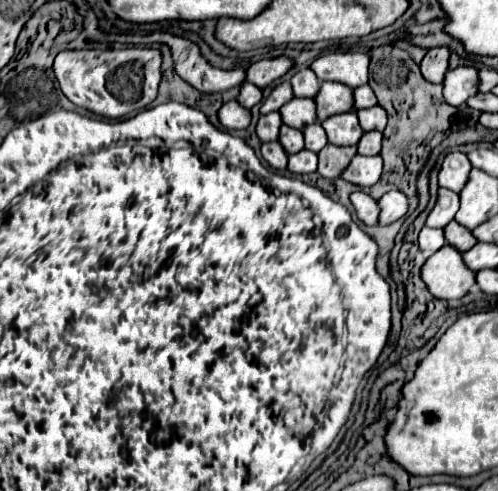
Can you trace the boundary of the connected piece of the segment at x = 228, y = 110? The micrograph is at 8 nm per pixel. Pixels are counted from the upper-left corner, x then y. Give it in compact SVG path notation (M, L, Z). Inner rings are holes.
M230 100L220 108L218 118L222 126L228 130L242 130L242 128L248 128L250 124L250 110L238 104L238 100Z

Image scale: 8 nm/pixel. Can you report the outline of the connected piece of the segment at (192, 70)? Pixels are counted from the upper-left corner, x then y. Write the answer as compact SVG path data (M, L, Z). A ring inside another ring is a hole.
M164 32L162 42L166 42L172 48L176 72L200 92L224 92L234 86L242 86L246 82L244 68L234 68L234 70L214 68L202 56L200 48L184 36Z

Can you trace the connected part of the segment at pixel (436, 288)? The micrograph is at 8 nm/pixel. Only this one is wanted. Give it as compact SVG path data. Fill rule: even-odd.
M446 244L422 266L422 280L432 296L456 300L466 296L476 284L476 272L470 272L464 264L462 252L456 252L456 248Z

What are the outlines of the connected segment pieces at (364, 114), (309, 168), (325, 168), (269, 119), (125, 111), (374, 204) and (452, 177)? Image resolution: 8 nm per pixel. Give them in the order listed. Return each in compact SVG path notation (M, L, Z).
M372 106L368 110L358 110L356 114L358 114L360 126L362 126L364 132L370 132L370 130L380 130L382 132L388 124L388 114L380 106Z
M300 150L288 158L288 170L294 174L310 174L318 168L318 154Z
M326 144L320 150L320 176L328 178L328 180L336 180L340 178L340 174L344 172L344 168L348 168L350 160L356 156L356 146L334 146L334 144Z
M270 112L270 114L260 116L258 126L256 126L256 134L258 134L258 138L262 142L272 142L272 140L278 140L280 126L282 126L280 114L278 112Z
M122 48L122 50L64 50L56 56L54 62L56 78L60 82L62 92L80 108L92 110L98 116L106 118L122 118L134 112L144 110L158 96L158 88L162 82L162 52L158 48Z
M354 192L350 194L350 200L356 208L356 214L358 218L368 224L368 226L378 226L378 218L380 218L380 206L378 206L378 200L372 198L370 194L366 192Z
M450 152L444 158L442 170L440 170L440 186L450 188L454 192L460 192L460 188L464 188L464 184L468 184L470 170L472 170L472 164L466 154Z

